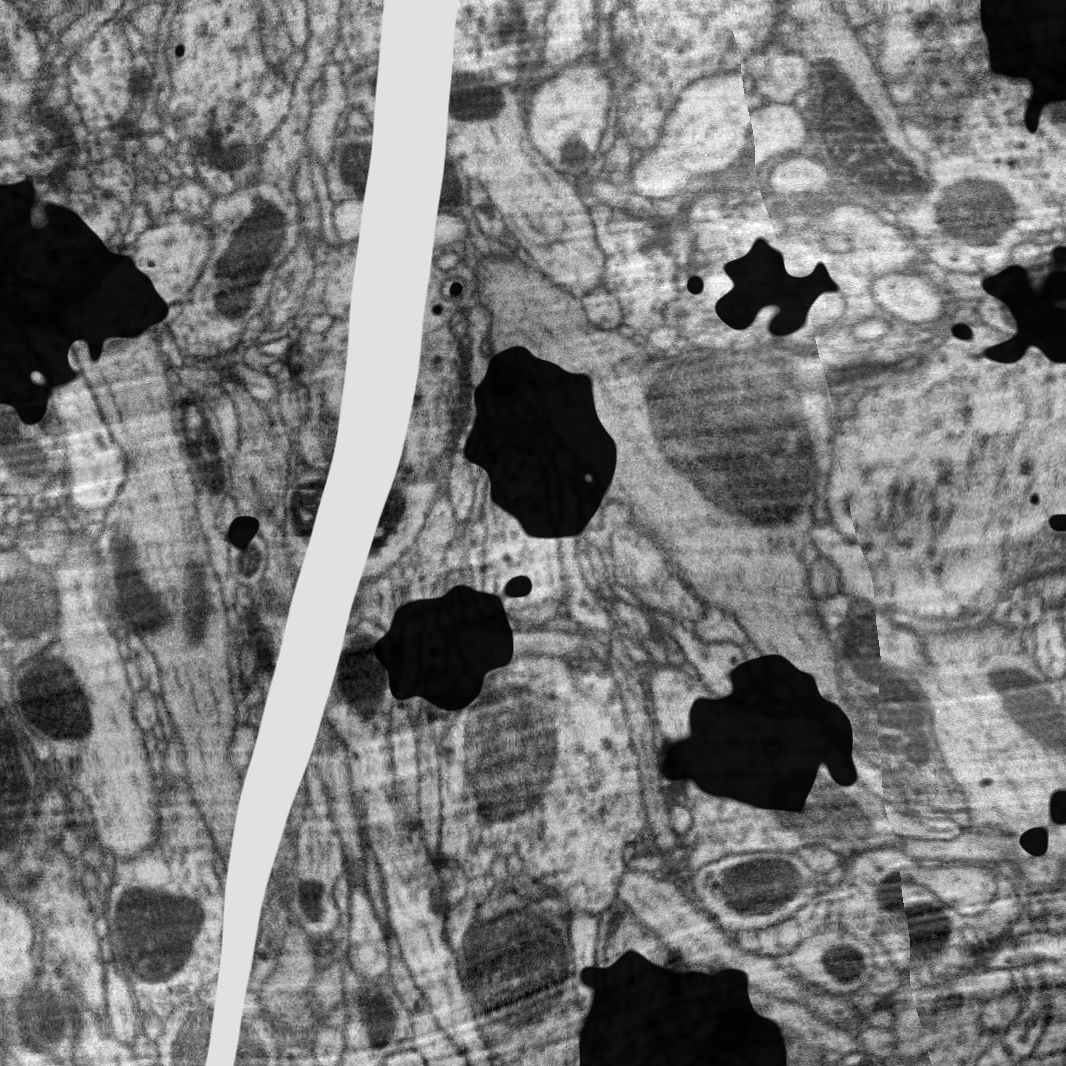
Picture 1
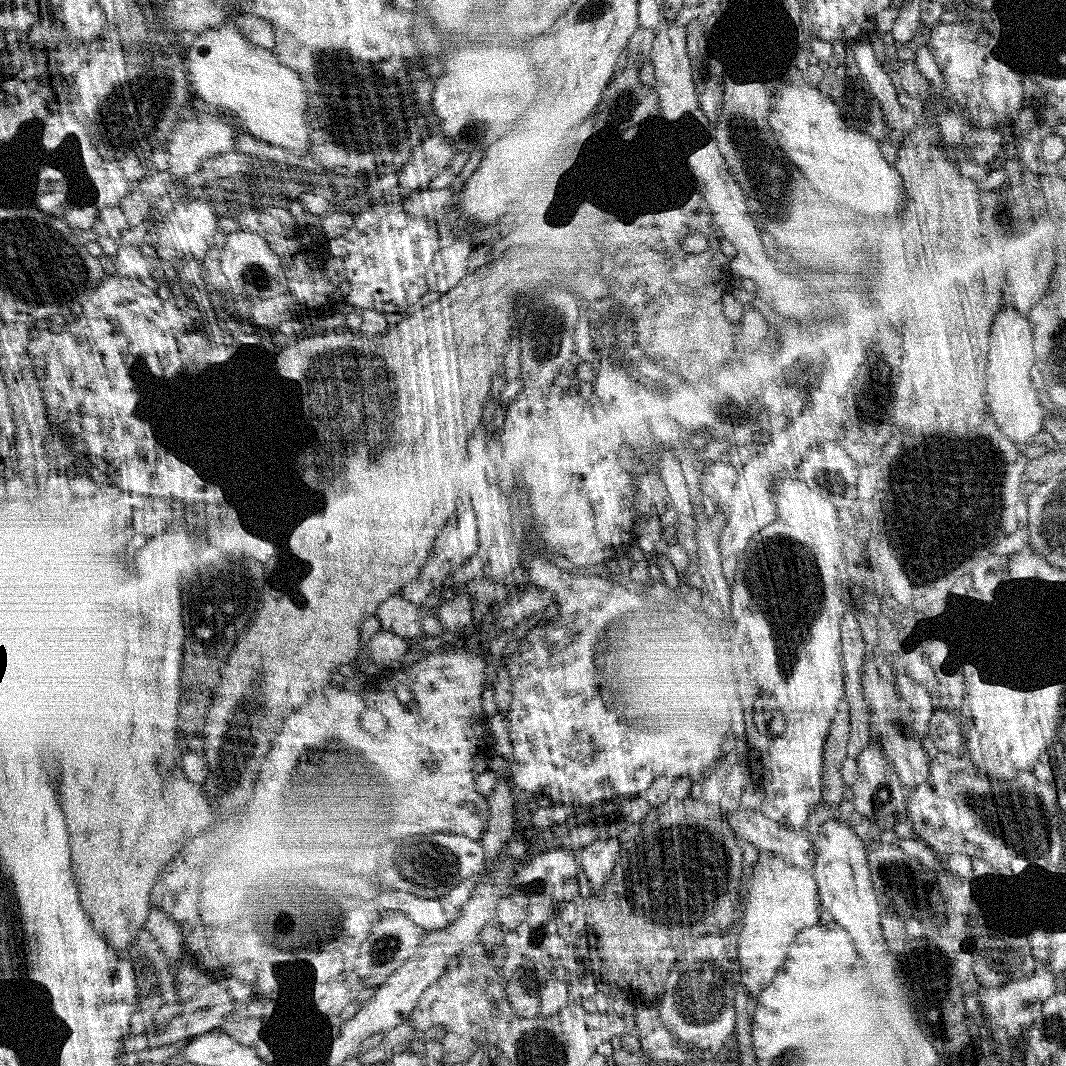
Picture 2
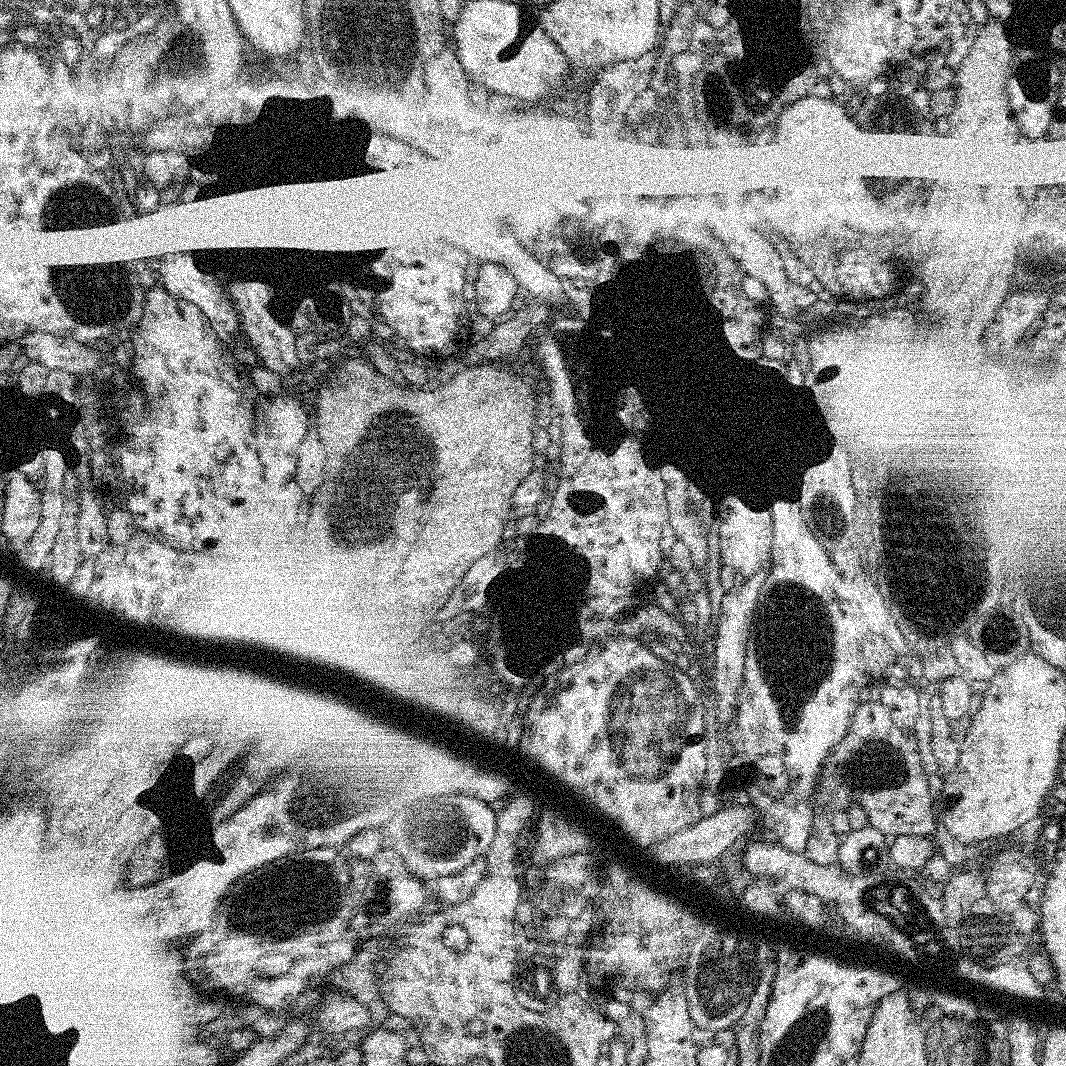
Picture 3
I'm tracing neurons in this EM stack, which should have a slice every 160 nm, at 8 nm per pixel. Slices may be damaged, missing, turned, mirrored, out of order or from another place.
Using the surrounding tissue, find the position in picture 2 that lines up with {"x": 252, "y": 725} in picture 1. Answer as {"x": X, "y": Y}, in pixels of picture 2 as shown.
{"x": 863, "y": 627}

